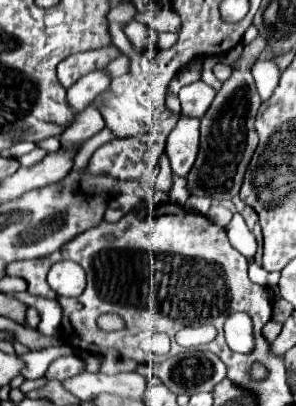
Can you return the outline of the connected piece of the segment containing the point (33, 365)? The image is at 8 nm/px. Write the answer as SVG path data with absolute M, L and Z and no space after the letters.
M59 345L59 347L49 347L49 349L41 349L41 351L31 351L27 355L21 355L21 359L27 363L27 367L23 369L23 377L27 379L37 379L37 377L43 377L49 363L59 357L59 355L65 355L65 353L71 353L71 349L67 345Z

